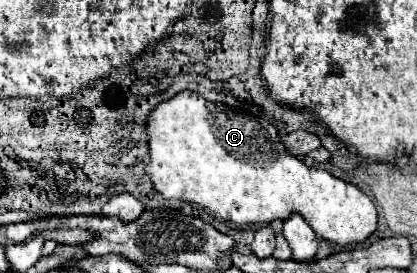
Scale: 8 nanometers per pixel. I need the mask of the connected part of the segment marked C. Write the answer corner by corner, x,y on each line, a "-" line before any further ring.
180,91
150,111
146,117
146,135
150,151
146,175
150,177
152,187
166,199
198,203
220,219
228,219
238,225
268,225
276,219
288,219
290,213
300,213
316,231
316,235
338,245
362,243
378,227
376,207
366,193
324,169
308,167
302,159
292,157
284,149
278,137
278,129
252,113
234,109
224,103
210,103
194,91

